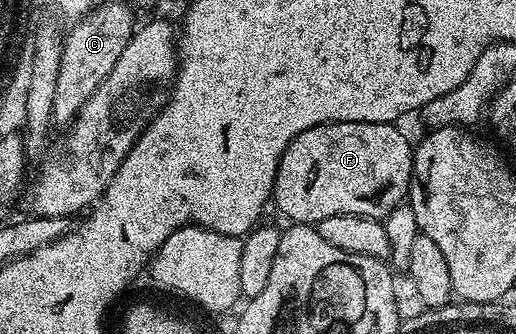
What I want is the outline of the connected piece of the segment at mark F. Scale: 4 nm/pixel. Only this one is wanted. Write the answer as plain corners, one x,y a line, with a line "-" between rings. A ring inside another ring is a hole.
325,122
322,126
313,126
296,136
292,144
283,152
282,159
276,172
274,181
274,192
272,195
273,205
278,205
278,210
284,217
290,218
294,224
317,224
328,216
340,216
341,214
359,214
362,218
376,218
385,220
392,212
392,208
403,205
407,201
410,193
410,182
413,176
413,158
415,147
409,140
398,131
397,125
389,122

